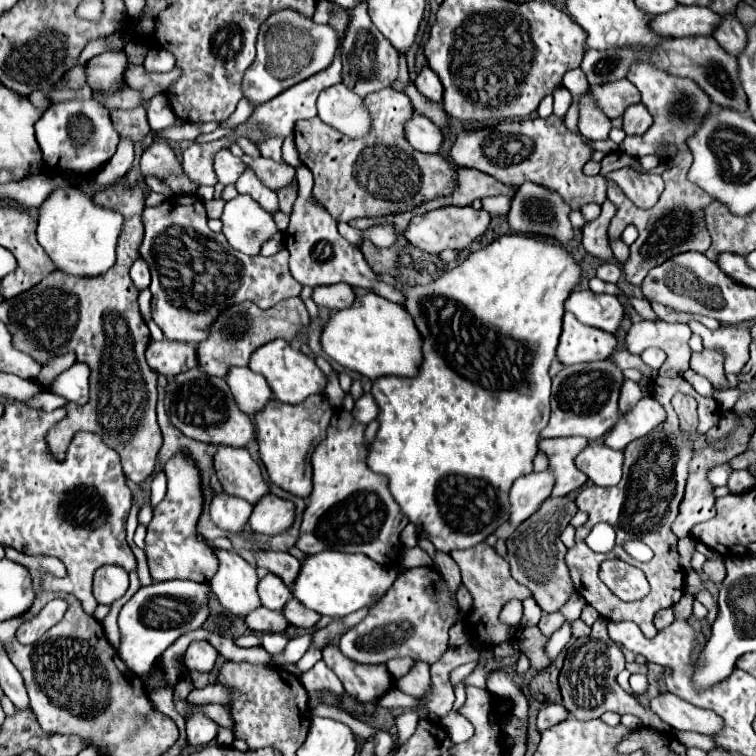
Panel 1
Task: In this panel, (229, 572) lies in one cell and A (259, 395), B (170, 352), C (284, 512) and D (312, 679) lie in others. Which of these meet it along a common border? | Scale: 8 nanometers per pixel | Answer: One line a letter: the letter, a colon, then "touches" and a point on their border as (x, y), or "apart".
A: apart
B: apart
C: apart
D: apart

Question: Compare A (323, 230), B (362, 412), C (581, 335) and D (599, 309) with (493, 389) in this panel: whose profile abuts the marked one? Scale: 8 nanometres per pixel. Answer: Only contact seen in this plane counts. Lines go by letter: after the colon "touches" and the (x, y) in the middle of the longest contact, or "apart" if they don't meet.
A: touches (400, 293)
B: touches (375, 404)
C: touches (559, 335)
D: touches (566, 298)

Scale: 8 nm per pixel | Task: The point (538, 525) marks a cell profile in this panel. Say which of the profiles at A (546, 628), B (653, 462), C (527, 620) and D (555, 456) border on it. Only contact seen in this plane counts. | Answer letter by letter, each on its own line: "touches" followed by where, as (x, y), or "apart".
A: touches (550, 612)
B: touches (568, 570)
C: touches (536, 603)
D: touches (558, 497)

